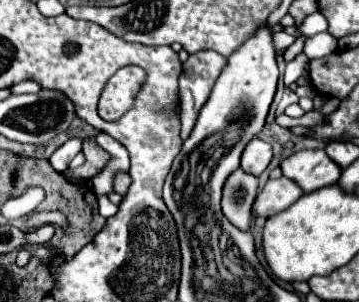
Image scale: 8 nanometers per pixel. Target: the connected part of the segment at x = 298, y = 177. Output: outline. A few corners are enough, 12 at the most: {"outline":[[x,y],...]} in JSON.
{"outline":[[323,149],[281,161],[305,193],[335,185],[341,167]]}

